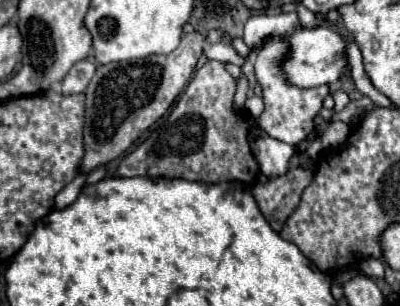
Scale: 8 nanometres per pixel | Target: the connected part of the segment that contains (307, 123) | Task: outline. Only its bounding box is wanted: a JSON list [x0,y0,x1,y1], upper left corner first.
[255,38,329,146]

